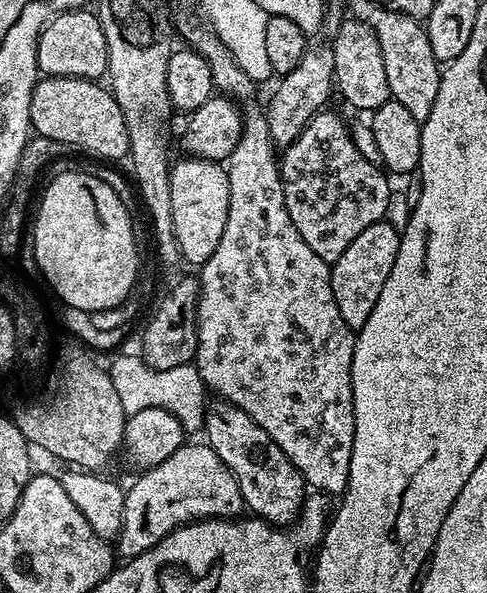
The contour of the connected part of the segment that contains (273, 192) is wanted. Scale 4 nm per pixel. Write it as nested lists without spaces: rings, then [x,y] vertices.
[[[203,28],[203,30],[192,31],[189,45],[197,50],[199,54],[202,54],[204,60],[208,60],[208,64],[212,68],[215,91],[219,95],[233,100],[242,116],[242,131],[240,132],[239,142],[233,148],[230,157],[224,162],[224,169],[228,176],[228,224],[224,224],[224,236],[220,236],[220,244],[216,244],[216,252],[212,252],[212,256],[208,256],[208,260],[202,263],[200,267],[198,308],[196,311],[198,347],[196,348],[193,364],[197,367],[203,384],[211,395],[217,396],[223,402],[232,403],[248,416],[252,416],[252,420],[256,420],[256,424],[260,424],[260,428],[264,428],[264,432],[268,432],[268,436],[272,436],[272,440],[276,440],[276,444],[280,444],[284,456],[288,456],[288,460],[292,460],[292,464],[296,464],[296,468],[305,480],[307,487],[331,496],[341,495],[348,484],[352,444],[354,443],[352,356],[354,355],[355,331],[350,330],[348,324],[344,324],[344,320],[340,317],[340,308],[336,308],[336,300],[332,296],[332,280],[330,279],[331,263],[326,262],[316,252],[312,252],[312,248],[308,248],[308,244],[304,244],[304,236],[300,236],[300,232],[296,232],[296,224],[292,224],[292,220],[288,216],[288,208],[284,200],[284,188],[282,187],[280,162],[276,154],[274,158],[276,147],[270,139],[263,103],[261,101],[258,103],[254,99],[256,83],[248,76],[248,72],[244,72],[244,68],[240,68],[240,64],[236,64],[232,52],[228,52],[226,45],[214,35],[213,30]]]

